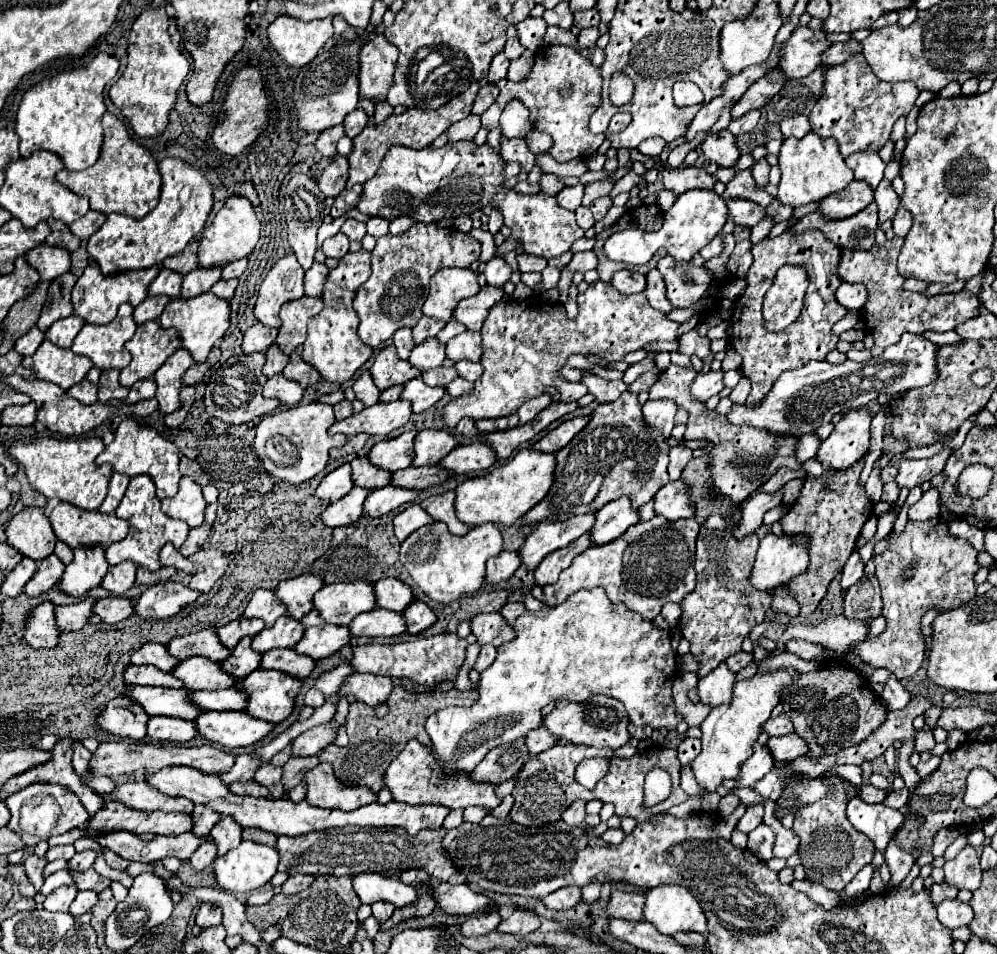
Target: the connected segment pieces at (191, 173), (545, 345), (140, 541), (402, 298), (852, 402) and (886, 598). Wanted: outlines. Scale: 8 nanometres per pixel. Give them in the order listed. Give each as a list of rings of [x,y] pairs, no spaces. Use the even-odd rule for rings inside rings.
[[[166,158],[158,164],[160,176],[162,176],[162,194],[158,206],[148,212],[142,220],[132,220],[130,216],[124,214],[110,214],[106,222],[100,226],[100,230],[94,232],[94,236],[88,240],[88,254],[98,262],[100,270],[104,274],[114,274],[114,272],[126,272],[126,270],[142,270],[142,268],[152,268],[162,264],[166,258],[180,254],[186,244],[196,238],[212,210],[212,186],[210,182],[190,164],[178,160],[178,158]]]
[[[592,282],[586,292],[578,296],[580,314],[574,320],[566,318],[560,302],[548,302],[542,298],[508,300],[490,308],[482,324],[482,368],[484,374],[476,380],[472,394],[458,396],[444,406],[444,424],[448,430],[462,418],[502,418],[514,414],[526,400],[532,400],[548,386],[554,386],[562,394],[562,402],[574,402],[588,390],[582,382],[568,382],[558,376],[558,370],[566,364],[570,354],[598,354],[604,362],[622,360],[628,352],[640,350],[654,340],[676,340],[678,322],[666,320],[666,316],[654,310],[646,296],[620,294],[610,282]]]
[[[136,476],[130,480],[126,494],[120,502],[120,506],[116,508],[116,516],[118,518],[126,518],[130,522],[130,532],[124,540],[112,544],[106,548],[106,560],[110,566],[122,562],[122,560],[132,560],[138,566],[146,566],[150,570],[158,570],[160,568],[160,560],[158,560],[158,552],[166,542],[172,542],[176,548],[180,548],[188,536],[188,524],[182,520],[174,520],[170,516],[166,516],[160,510],[160,500],[154,494],[154,484],[150,476]]]
[[[416,222],[410,230],[406,230],[400,236],[386,234],[378,238],[376,248],[372,250],[372,274],[354,296],[354,310],[358,312],[360,318],[360,326],[358,326],[360,340],[370,348],[378,348],[380,344],[388,342],[398,328],[404,326],[414,328],[422,318],[422,304],[428,294],[430,276],[442,268],[448,268],[448,264],[456,268],[468,268],[474,260],[478,260],[478,256],[480,256],[480,242],[476,238],[456,228],[438,228],[434,222],[432,224]]]
[[[904,334],[898,344],[886,348],[882,356],[870,358],[868,362],[858,364],[846,360],[842,364],[830,364],[824,360],[812,360],[802,368],[782,372],[760,404],[732,404],[732,410],[726,418],[736,426],[748,424],[768,428],[768,432],[776,432],[778,436],[812,434],[818,426],[828,424],[834,414],[846,414],[848,410],[866,406],[868,402],[876,400],[878,394],[894,396],[910,388],[922,388],[936,380],[936,348],[938,346],[924,336]]]
[[[942,518],[908,522],[904,534],[892,536],[890,550],[882,556],[874,556],[876,578],[880,580],[882,588],[881,615],[886,620],[886,629],[876,638],[854,642],[850,650],[856,650],[856,654],[874,668],[888,668],[898,680],[914,676],[916,670],[922,666],[926,650],[924,636],[920,632],[922,616],[932,606],[950,610],[974,598],[974,574],[980,570],[976,554],[976,548],[968,540],[960,540],[948,534],[946,520]],[[900,546],[912,548],[900,554]]]

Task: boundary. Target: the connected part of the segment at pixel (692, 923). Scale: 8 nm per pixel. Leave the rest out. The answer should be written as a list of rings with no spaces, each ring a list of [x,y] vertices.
[[[658,886],[648,890],[644,920],[652,922],[658,932],[666,936],[690,930],[706,934],[706,916],[698,900],[680,886]]]

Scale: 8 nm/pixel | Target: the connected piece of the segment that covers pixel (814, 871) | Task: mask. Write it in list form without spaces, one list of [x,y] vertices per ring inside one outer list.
[[[826,772],[824,776],[828,776],[832,784],[838,786],[838,792],[830,798],[818,800],[798,810],[792,830],[800,836],[798,856],[806,870],[806,880],[814,884],[822,884],[832,892],[842,892],[846,884],[856,876],[856,872],[872,860],[874,844],[872,840],[868,840],[868,836],[856,832],[856,828],[852,828],[850,820],[846,818],[846,794],[842,790],[840,776],[830,772]]]

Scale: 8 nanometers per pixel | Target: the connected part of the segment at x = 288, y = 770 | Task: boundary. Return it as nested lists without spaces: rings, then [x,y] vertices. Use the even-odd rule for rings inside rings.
[[[316,756],[310,758],[290,758],[284,766],[282,766],[282,780],[284,780],[284,796],[302,782],[302,776],[306,770],[314,768],[318,764]]]

